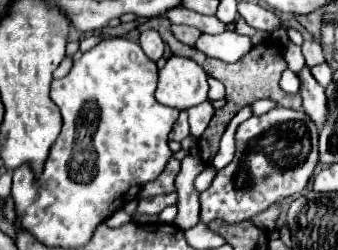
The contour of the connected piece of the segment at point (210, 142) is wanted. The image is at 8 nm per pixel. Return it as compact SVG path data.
M160 16L160 18L148 18L144 24L138 24L138 30L140 30L140 32L150 30L150 28L156 28L156 30L160 32L160 36L164 38L164 42L170 46L172 54L194 58L194 60L208 72L208 76L220 80L220 82L226 86L226 106L220 108L220 110L216 110L216 114L214 114L212 122L208 124L206 132L204 132L204 134L198 138L198 142L196 142L198 148L200 148L200 158L202 158L202 162L206 162L206 164L212 162L212 158L214 158L216 152L218 152L220 138L222 138L222 134L224 134L228 122L230 122L230 120L236 116L236 112L238 112L240 108L244 108L246 104L252 104L252 102L256 102L256 100L260 100L260 98L270 98L270 100L278 102L278 104L284 106L284 108L292 108L292 110L300 110L300 108L302 108L302 98L300 98L300 94L286 94L286 92L280 88L280 84L278 84L282 72L286 70L284 58L278 56L278 52L280 52L280 46L278 46L278 44L274 44L274 42L262 42L262 44L254 46L242 60L238 60L238 62L234 62L234 64L226 64L226 62L222 62L222 60L208 58L206 54L202 54L200 50L196 50L194 46L188 46L188 44L178 42L178 40L174 38L172 30L170 30L168 18L164 18L164 16Z

